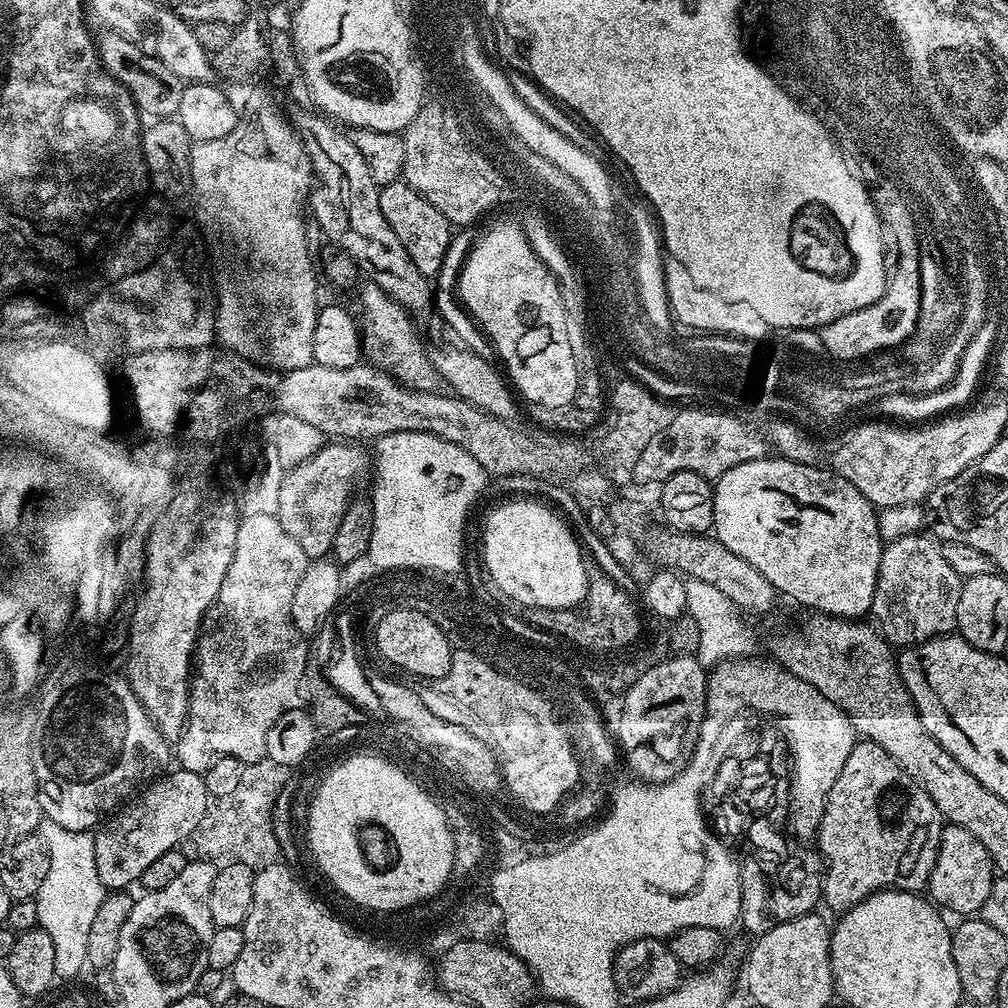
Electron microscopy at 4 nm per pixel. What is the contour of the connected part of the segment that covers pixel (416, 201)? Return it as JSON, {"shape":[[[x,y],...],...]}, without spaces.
{"shape":[[[402,178],[383,185],[380,188],[380,205],[386,222],[390,222],[390,230],[398,234],[402,246],[406,246],[406,254],[410,254],[410,262],[419,270],[421,276],[435,277],[446,258],[447,248],[454,235],[454,226],[435,206],[430,206],[418,190],[414,190]]]}

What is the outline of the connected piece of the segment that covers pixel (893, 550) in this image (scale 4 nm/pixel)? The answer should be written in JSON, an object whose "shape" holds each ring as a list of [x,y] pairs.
{"shape":[[[917,534],[898,538],[892,543],[885,543],[884,553],[880,555],[871,615],[876,616],[875,623],[879,631],[892,646],[915,646],[935,640],[937,636],[947,636],[956,632],[961,583],[962,578],[950,567],[950,562],[942,558],[942,547],[931,535]]]}

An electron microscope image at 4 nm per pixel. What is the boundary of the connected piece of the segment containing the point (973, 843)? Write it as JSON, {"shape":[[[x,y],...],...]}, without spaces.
{"shape":[[[945,826],[940,835],[934,870],[928,879],[927,895],[941,909],[949,908],[952,912],[961,912],[961,917],[968,918],[979,913],[986,898],[990,898],[993,881],[994,865],[990,854],[986,854],[986,846],[982,846],[982,842],[978,842],[970,830],[962,830],[962,826]]]}

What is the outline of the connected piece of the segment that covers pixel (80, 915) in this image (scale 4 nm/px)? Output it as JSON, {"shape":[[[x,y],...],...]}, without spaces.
{"shape":[[[48,822],[43,825],[42,839],[50,854],[50,874],[46,874],[46,882],[42,882],[42,890],[38,890],[35,902],[38,906],[38,925],[50,934],[54,941],[54,966],[57,977],[76,976],[86,968],[86,941],[90,934],[90,925],[94,923],[94,914],[98,914],[98,906],[102,906],[106,895],[104,884],[98,878],[98,866],[94,858],[95,835],[91,831],[71,832],[62,826]]]}

